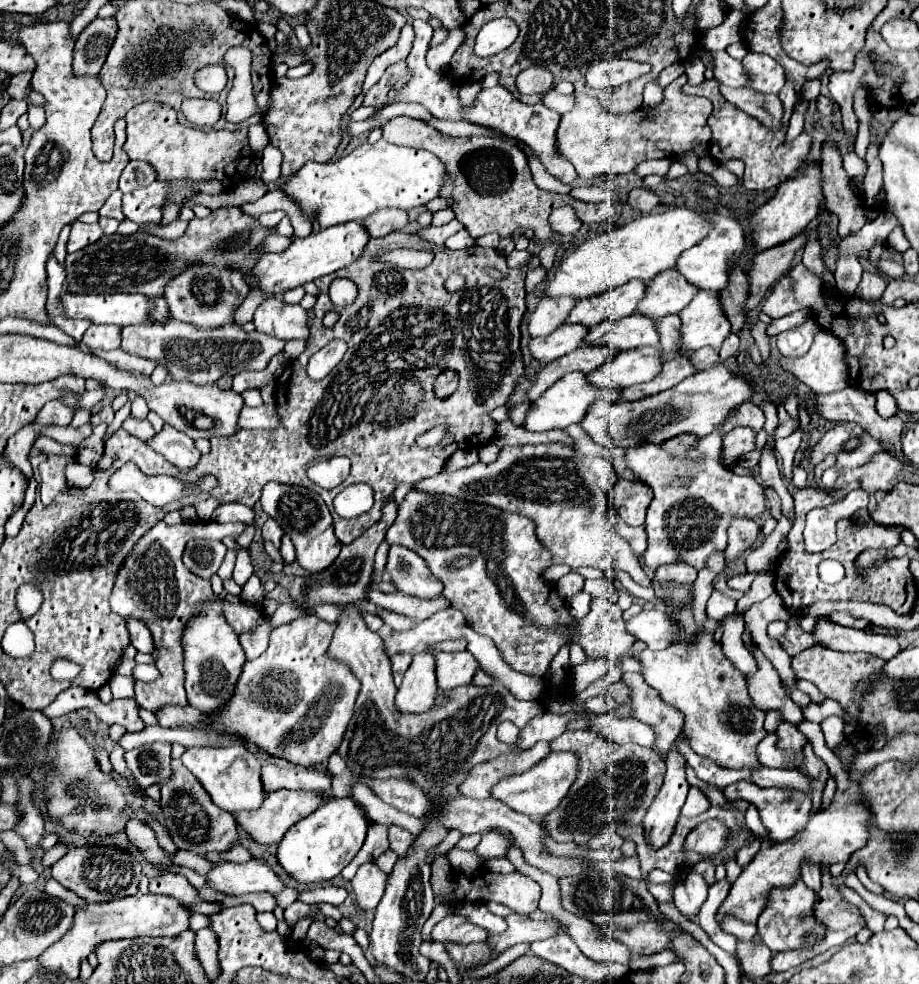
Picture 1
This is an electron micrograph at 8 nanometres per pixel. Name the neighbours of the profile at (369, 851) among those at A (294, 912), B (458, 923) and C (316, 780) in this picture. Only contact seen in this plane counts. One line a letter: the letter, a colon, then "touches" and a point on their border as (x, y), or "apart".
A: apart
B: apart
C: apart

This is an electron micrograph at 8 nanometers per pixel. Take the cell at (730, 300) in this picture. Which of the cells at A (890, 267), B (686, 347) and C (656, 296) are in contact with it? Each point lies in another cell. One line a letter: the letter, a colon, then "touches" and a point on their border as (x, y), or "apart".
A: apart
B: touches (723, 312)
C: apart

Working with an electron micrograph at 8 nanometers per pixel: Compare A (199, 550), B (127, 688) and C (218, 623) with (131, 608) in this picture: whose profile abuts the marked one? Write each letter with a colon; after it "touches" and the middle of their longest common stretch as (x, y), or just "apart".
A: touches (183, 553)
B: touches (134, 690)
C: touches (182, 644)

